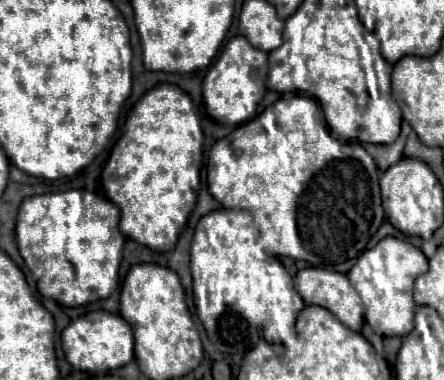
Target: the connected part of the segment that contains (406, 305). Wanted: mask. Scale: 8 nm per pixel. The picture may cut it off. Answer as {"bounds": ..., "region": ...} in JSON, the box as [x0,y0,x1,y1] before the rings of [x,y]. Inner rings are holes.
{"bounds":[347,237,427,335],"region":[[[385,237],[373,249],[361,253],[347,277],[365,305],[365,321],[377,335],[407,335],[413,329],[413,283],[423,273],[427,273],[427,257],[399,237]]]}

